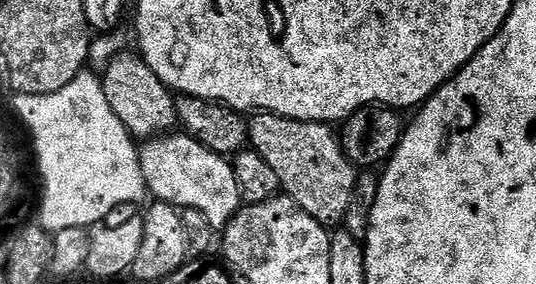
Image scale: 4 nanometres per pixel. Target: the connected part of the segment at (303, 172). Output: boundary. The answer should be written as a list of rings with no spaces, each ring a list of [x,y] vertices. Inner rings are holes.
[[[255,113],[247,119],[247,138],[250,146],[277,173],[282,194],[287,195],[309,217],[324,225],[342,224],[345,209],[353,198],[353,185],[357,168],[343,152],[338,134],[326,123],[310,123],[299,119],[287,119],[284,115]]]

